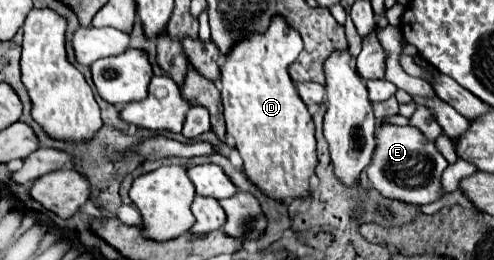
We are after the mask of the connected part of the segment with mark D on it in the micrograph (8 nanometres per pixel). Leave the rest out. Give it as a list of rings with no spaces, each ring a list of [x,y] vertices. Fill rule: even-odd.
[[[274,17],[266,33],[254,33],[254,37],[238,41],[238,45],[222,57],[220,65],[220,93],[228,135],[240,151],[244,173],[266,195],[278,201],[308,197],[308,179],[318,161],[312,115],[288,75],[288,67],[300,53],[302,39],[298,31],[290,29],[284,17]]]

